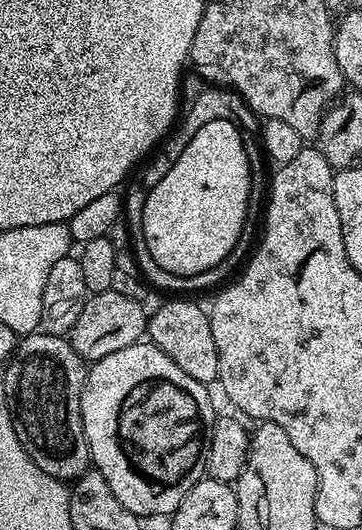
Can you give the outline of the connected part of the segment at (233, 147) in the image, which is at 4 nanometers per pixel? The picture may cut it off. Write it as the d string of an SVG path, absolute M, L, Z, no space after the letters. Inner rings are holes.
M230 120L211 121L203 125L183 149L178 160L174 160L170 172L148 191L146 204L142 208L142 232L146 236L146 248L154 264L166 268L166 272L194 276L200 273L200 258L204 258L204 254L212 254L215 266L232 254L233 247L216 242L216 238L239 238L244 222L248 220L247 200L254 185L252 162L240 131L241 127ZM212 242L216 242L216 250L208 250Z

